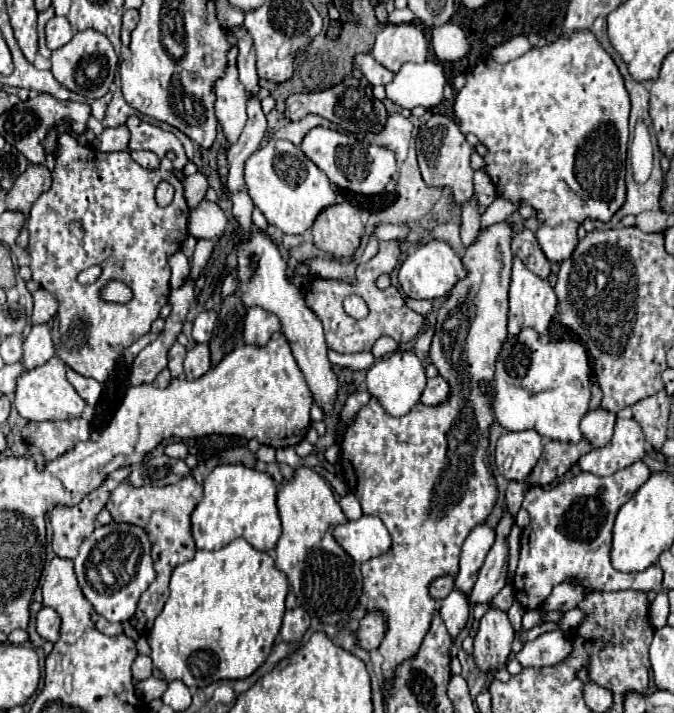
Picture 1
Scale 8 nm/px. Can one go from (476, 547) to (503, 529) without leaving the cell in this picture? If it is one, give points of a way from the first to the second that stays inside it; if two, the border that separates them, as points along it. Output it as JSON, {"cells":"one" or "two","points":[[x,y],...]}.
{"cells":"two","points":[[469,597],[476,585],[480,568],[484,565],[489,549],[495,540],[495,530]]}

